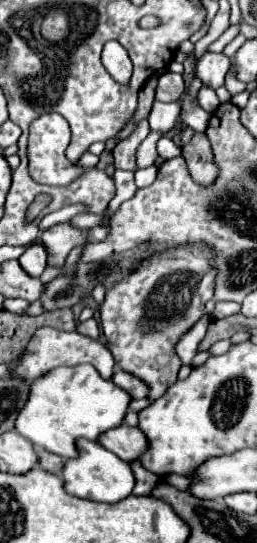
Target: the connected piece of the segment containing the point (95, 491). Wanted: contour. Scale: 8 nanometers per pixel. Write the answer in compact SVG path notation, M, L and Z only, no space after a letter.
M77 440L75 446L79 452L77 458L65 460L65 466L61 472L65 490L69 494L79 498L89 498L95 502L119 502L131 494L135 478L133 478L129 462L121 460L119 456L115 456L113 452L105 450L101 444L91 440Z

